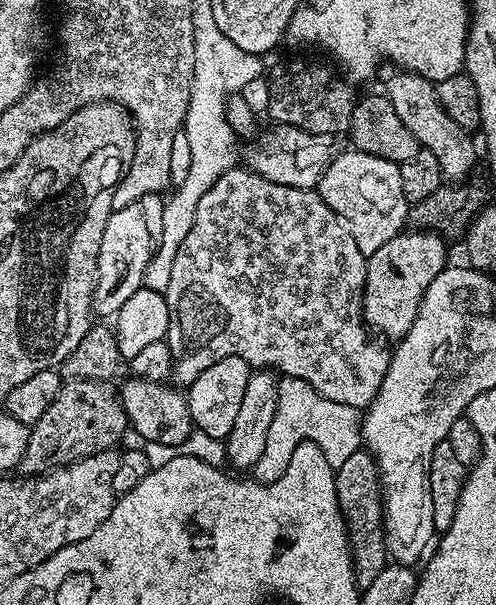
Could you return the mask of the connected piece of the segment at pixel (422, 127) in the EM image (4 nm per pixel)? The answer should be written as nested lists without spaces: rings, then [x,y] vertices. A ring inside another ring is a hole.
[[[392,71],[385,83],[383,92],[390,99],[390,103],[394,103],[394,111],[398,111],[398,115],[402,119],[402,123],[406,123],[406,128],[410,130],[410,135],[414,135],[414,139],[418,139],[418,143],[425,149],[434,151],[438,163],[442,167],[445,178],[449,182],[459,183],[469,176],[468,173],[476,165],[476,149],[478,153],[478,145],[472,142],[473,134],[469,130],[458,127],[458,123],[454,123],[454,119],[450,119],[450,115],[446,115],[446,111],[442,107],[442,103],[436,94],[436,85],[429,81],[428,78],[410,73],[407,71]]]

